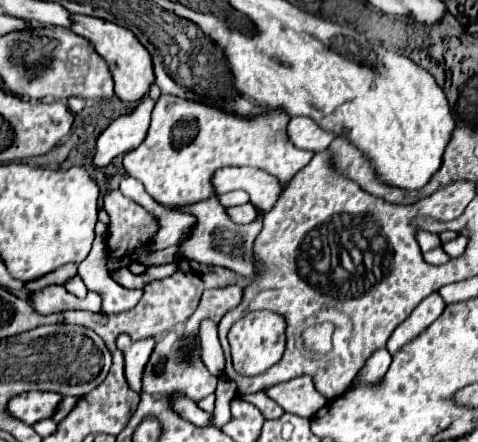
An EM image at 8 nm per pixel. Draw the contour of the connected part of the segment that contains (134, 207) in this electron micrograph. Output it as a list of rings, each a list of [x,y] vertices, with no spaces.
[[[103,186],[103,208],[111,220],[107,244],[111,260],[133,254],[135,248],[147,246],[157,234],[157,218],[119,190]]]

